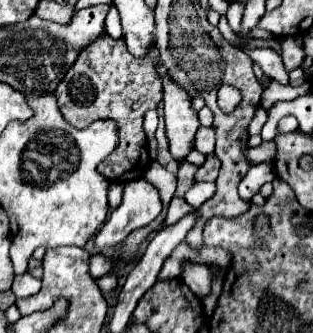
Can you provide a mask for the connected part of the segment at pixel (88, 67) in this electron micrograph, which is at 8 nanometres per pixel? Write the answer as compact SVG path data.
M107 33L101 39L81 49L81 55L67 71L59 87L55 89L57 105L73 127L83 129L95 119L115 119L119 125L117 149L99 163L97 171L115 183L127 183L139 179L149 169L151 157L147 149L147 137L143 131L143 117L149 109L155 109L161 101L161 77L157 75L157 49L149 49L145 57L133 57L123 39L113 39Z

